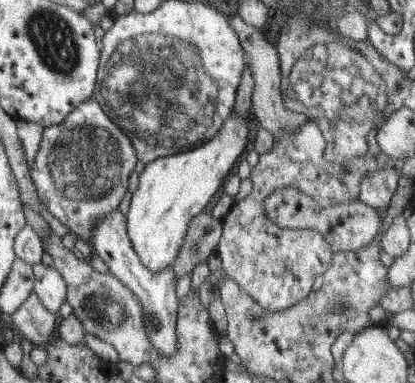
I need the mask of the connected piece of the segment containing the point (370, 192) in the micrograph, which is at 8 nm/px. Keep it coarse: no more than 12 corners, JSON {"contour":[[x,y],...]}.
{"contour":[[390,165],[362,179],[359,199],[387,211],[399,175]]}

